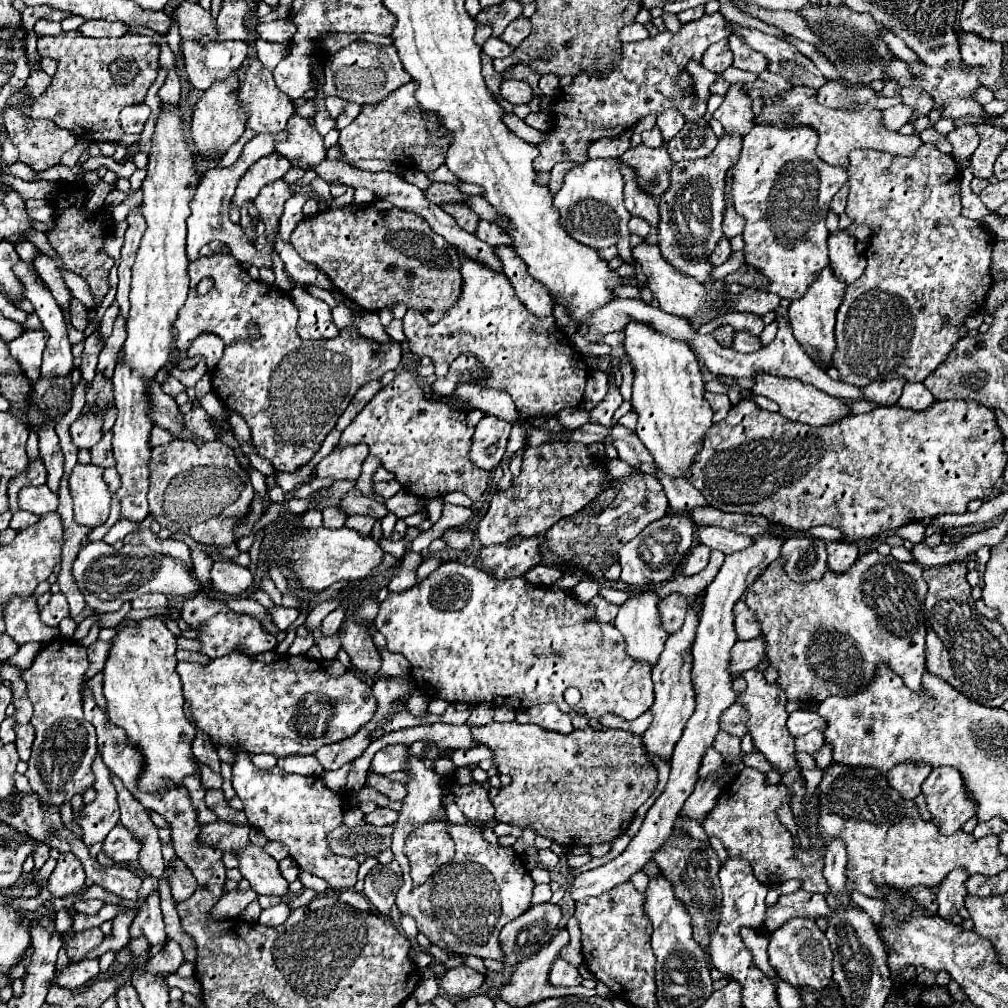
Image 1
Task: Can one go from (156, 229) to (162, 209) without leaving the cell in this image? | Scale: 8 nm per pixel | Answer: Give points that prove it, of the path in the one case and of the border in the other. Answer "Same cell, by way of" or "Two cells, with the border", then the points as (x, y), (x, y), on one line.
Same cell, by way of (162, 219)

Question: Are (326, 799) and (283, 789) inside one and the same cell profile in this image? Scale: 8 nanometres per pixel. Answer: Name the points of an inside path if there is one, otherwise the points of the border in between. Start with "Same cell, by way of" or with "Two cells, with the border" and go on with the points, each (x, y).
Same cell, by way of (306, 802)

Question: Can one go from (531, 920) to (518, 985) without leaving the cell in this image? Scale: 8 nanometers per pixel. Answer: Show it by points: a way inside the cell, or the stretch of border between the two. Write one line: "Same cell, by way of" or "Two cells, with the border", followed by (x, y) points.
Two cells, with the border (511, 971), (514, 967), (520, 965), (521, 962), (532, 958), (543, 946), (549, 944), (559, 928)

